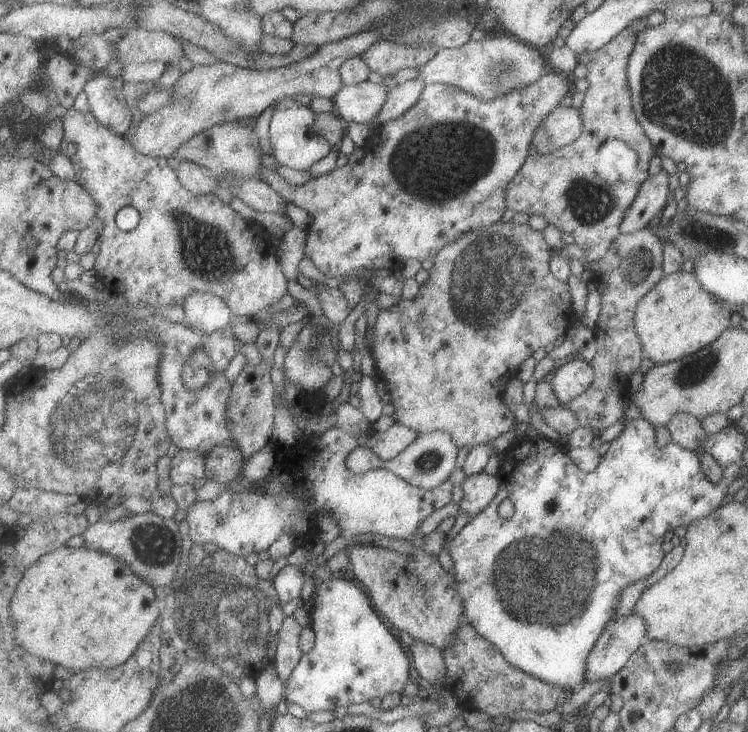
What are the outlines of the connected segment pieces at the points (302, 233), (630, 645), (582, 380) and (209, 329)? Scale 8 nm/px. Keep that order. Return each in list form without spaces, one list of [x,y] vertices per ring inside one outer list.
[[[294,226],[284,236],[286,243],[281,262],[283,263],[284,270],[287,271],[288,278],[291,280],[298,280],[298,274],[301,273],[300,264],[308,256],[309,236],[310,234],[308,235],[306,229],[301,229],[297,226]]]
[[[634,613],[608,621],[588,654],[585,683],[608,681],[648,639],[646,622]]]
[[[573,355],[558,365],[551,385],[560,404],[568,404],[579,394],[586,392],[593,380],[592,365],[587,360]]]
[[[194,292],[186,300],[187,322],[195,329],[206,334],[225,331],[232,322],[232,308],[230,304],[214,293]]]

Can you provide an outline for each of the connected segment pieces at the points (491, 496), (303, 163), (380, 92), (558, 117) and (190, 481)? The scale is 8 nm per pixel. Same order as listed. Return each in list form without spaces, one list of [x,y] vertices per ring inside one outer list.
[[[485,471],[467,478],[464,484],[464,497],[460,512],[469,514],[472,519],[490,506],[500,492],[499,475],[492,476]]]
[[[288,97],[279,102],[271,120],[270,136],[274,156],[280,165],[298,170],[310,170],[317,162],[328,158],[330,152],[336,150],[326,136],[321,136],[314,130],[316,116],[317,112],[296,98]]]
[[[368,80],[354,86],[345,85],[333,100],[335,109],[338,114],[341,114],[349,122],[372,124],[382,114],[382,110],[388,104],[392,87],[393,85],[385,84],[384,82],[379,83],[373,80]]]
[[[556,107],[542,123],[554,149],[572,144],[580,138],[583,124],[580,110],[575,107]]]
[[[179,450],[173,458],[171,468],[171,480],[175,484],[193,485],[207,476],[207,458],[205,454],[194,452],[194,450]]]

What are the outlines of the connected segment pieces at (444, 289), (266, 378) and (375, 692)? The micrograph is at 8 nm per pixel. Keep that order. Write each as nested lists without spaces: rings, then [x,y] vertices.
[[[514,221],[496,222],[492,226],[468,232],[464,238],[458,242],[446,246],[435,259],[435,265],[430,270],[428,281],[420,286],[419,294],[412,300],[404,299],[390,308],[383,309],[374,332],[368,332],[367,337],[370,340],[372,356],[376,360],[378,374],[382,381],[388,384],[391,393],[391,401],[396,407],[394,418],[402,424],[409,426],[423,434],[432,434],[436,430],[450,432],[454,440],[458,442],[460,448],[466,446],[473,449],[476,446],[494,442],[500,438],[501,434],[508,432],[517,422],[514,413],[502,404],[504,390],[512,378],[516,378],[522,373],[521,364],[527,358],[530,358],[538,348],[545,347],[546,344],[554,342],[556,338],[566,337],[568,330],[575,323],[572,315],[574,314],[574,305],[570,295],[570,287],[567,282],[562,282],[556,278],[551,270],[552,248],[548,246],[544,235],[538,230],[534,230],[527,224],[516,224]]]
[[[268,326],[264,328],[256,342],[257,348],[264,360],[260,365],[248,362],[245,369],[234,382],[234,390],[227,407],[227,419],[229,429],[235,441],[242,447],[245,457],[248,460],[254,458],[268,442],[272,440],[274,434],[274,422],[276,422],[276,386],[272,380],[272,368],[276,360],[276,352],[280,348],[280,334],[284,326]]]
[[[298,556],[282,569],[280,576],[276,578],[275,586],[281,600],[286,603],[296,598],[311,597],[314,602],[314,614],[311,614],[314,628],[318,634],[316,648],[305,655],[296,668],[290,682],[287,684],[287,700],[301,705],[308,714],[320,711],[336,712],[342,706],[348,708],[354,704],[370,702],[374,698],[386,698],[390,693],[403,695],[406,684],[410,680],[412,672],[412,660],[400,642],[392,628],[384,622],[384,618],[378,614],[377,606],[365,587],[360,588],[358,580],[350,582],[340,574],[331,576],[324,582],[311,584],[304,567],[298,563]]]

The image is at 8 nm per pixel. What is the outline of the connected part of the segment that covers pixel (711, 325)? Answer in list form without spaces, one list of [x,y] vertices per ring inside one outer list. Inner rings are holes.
[[[680,269],[662,277],[638,302],[635,310],[636,334],[642,341],[645,356],[654,363],[667,363],[698,352],[712,344],[731,327],[732,306],[709,293],[694,273]]]

